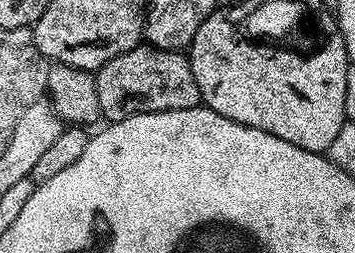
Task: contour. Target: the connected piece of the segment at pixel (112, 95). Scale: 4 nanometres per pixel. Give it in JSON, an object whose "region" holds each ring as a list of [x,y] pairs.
{"region":[[[142,43],[103,63],[95,76],[101,117],[109,123],[122,121],[136,113],[195,109],[202,104],[199,83],[195,83],[188,56],[176,49],[157,49],[154,45]]]}

